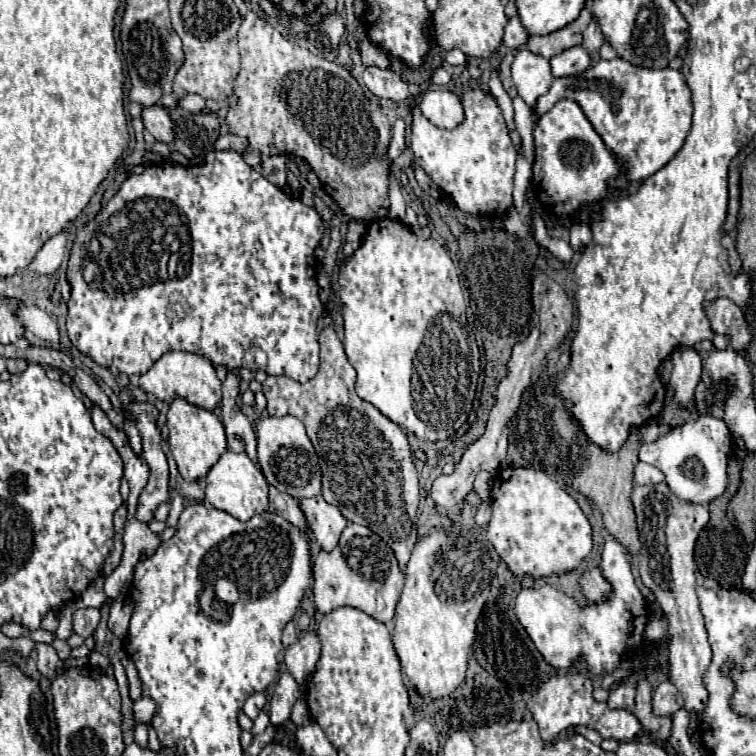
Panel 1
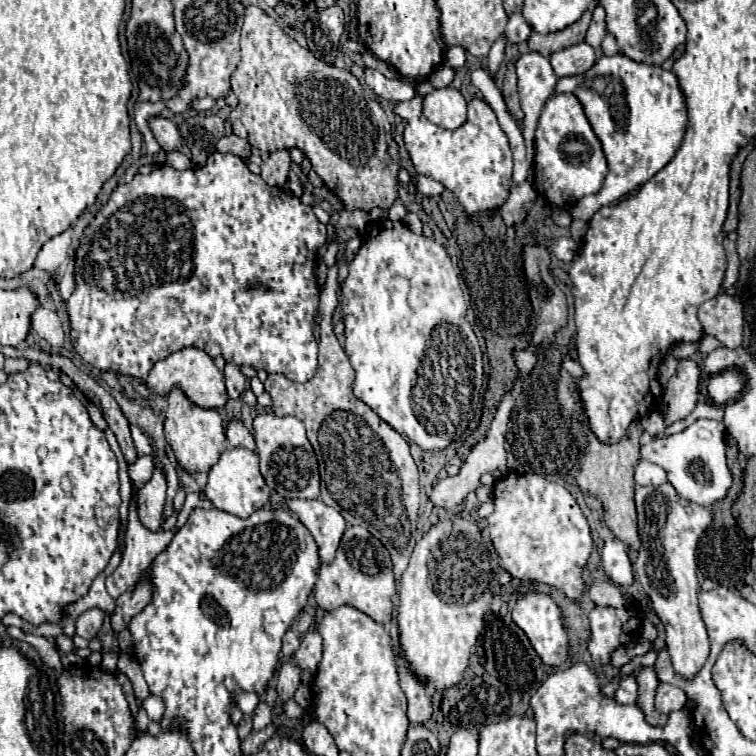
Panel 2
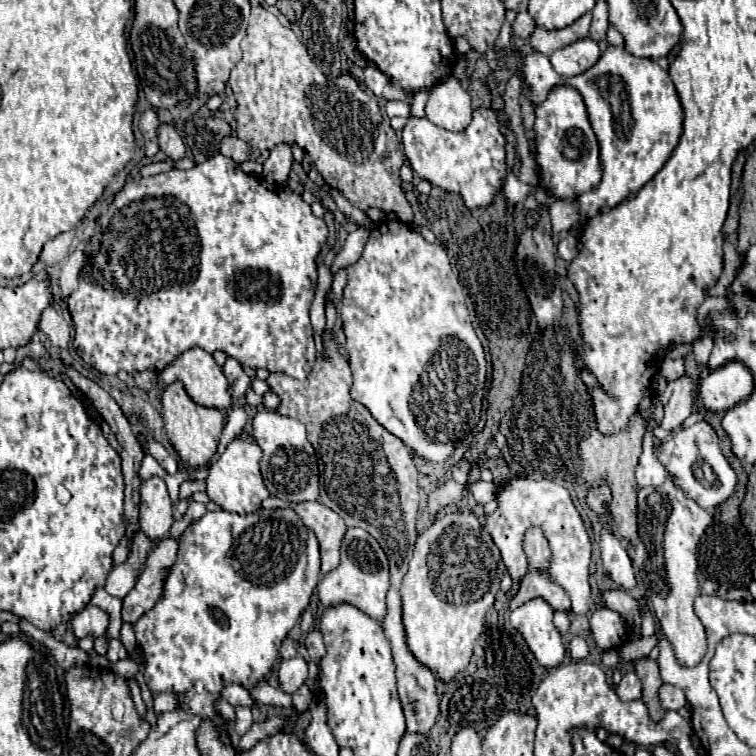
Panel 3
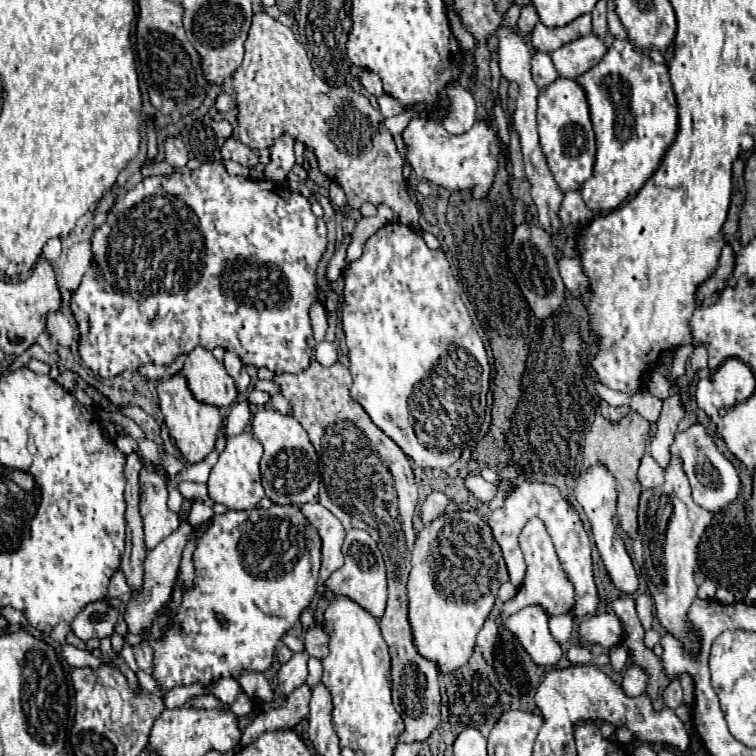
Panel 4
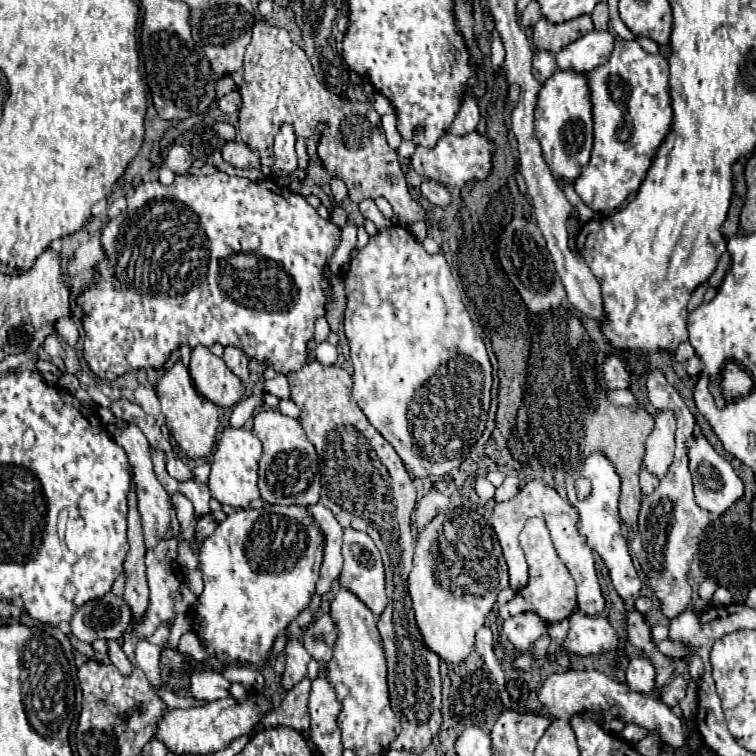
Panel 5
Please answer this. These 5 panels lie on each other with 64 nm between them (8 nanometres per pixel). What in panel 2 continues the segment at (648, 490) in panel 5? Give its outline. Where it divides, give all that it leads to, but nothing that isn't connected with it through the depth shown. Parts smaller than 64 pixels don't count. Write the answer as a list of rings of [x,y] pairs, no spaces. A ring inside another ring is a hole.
[[[640,460],[636,466],[636,484],[638,486],[660,486],[666,482],[666,472],[658,464]]]

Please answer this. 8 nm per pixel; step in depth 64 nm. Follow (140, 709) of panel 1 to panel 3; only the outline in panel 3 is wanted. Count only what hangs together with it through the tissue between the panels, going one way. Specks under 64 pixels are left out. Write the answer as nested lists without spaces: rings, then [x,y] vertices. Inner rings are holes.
[[[158,694],[154,698],[154,710],[156,710],[156,714],[174,710],[180,704],[180,698],[182,698],[180,694]]]

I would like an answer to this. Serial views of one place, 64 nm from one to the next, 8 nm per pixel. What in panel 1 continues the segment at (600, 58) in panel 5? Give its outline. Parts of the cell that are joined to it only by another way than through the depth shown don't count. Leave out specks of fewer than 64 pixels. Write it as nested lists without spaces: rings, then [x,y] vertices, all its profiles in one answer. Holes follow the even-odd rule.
[[[572,46],[560,54],[556,54],[552,60],[552,74],[556,78],[560,76],[578,76],[580,72],[586,72],[592,64],[590,52],[584,46]]]

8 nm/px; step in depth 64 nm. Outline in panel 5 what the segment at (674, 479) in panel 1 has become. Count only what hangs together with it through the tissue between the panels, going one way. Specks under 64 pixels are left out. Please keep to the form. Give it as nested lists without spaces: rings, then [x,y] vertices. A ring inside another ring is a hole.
[[[704,436],[692,438],[688,440],[688,458],[690,458],[690,472],[692,472],[692,480],[694,480],[694,494],[696,494],[696,502],[702,510],[712,512],[716,516],[722,516],[726,510],[730,510],[730,506],[742,498],[744,494],[744,484],[742,480],[736,476],[734,468],[706,442]]]

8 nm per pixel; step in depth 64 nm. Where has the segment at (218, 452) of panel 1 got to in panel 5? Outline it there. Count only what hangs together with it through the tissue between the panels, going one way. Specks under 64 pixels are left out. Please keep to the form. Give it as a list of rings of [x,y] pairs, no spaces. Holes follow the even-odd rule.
[[[178,360],[172,368],[164,372],[164,376],[156,384],[156,392],[162,404],[162,414],[166,418],[166,426],[182,452],[186,452],[188,458],[202,458],[210,456],[214,450],[214,440],[216,440],[216,430],[218,430],[218,406],[210,400],[206,400],[194,386],[188,366]]]

